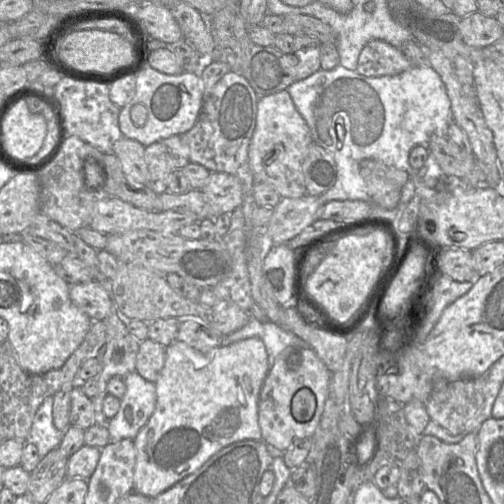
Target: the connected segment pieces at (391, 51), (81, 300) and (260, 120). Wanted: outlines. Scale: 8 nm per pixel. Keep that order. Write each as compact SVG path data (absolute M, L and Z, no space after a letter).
M371 40L362 49L356 71L367 77L393 76L413 67L403 52L382 40Z
M91 281L69 285L71 301L92 320L102 321L117 311L108 291L108 282Z
M287 90L260 97L257 103L256 126L248 152L255 182L271 185L284 198L306 195L302 166L312 142L310 129Z

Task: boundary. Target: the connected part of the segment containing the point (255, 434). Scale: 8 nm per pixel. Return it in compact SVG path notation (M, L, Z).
M258 337L221 345L212 351L212 360L203 368L196 368L174 343L166 347L165 364L155 382L155 411L134 439L137 456L133 492L155 498L197 471L228 445L243 440L262 440L258 406L261 388L268 372L268 354L264 342Z

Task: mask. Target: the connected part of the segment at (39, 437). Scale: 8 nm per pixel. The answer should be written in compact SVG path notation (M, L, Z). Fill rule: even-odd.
M53 396L47 397L34 415L30 434L26 442L33 443L41 458L57 448L64 436L53 423Z

